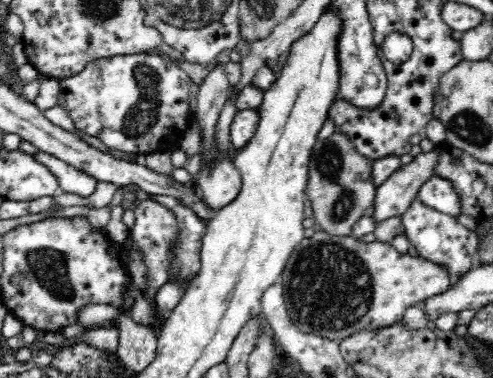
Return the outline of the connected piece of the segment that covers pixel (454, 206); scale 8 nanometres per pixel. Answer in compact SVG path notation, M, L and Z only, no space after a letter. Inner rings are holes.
M433 176L425 184L421 185L418 199L423 204L439 212L447 213L454 217L462 214L459 196L457 196L453 185L439 176Z

